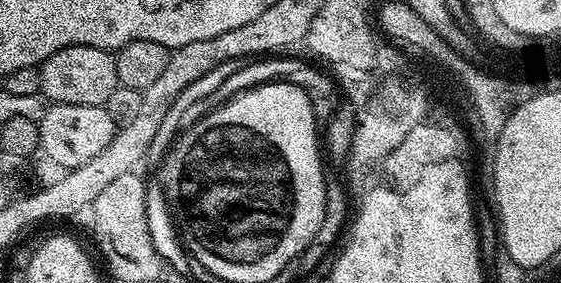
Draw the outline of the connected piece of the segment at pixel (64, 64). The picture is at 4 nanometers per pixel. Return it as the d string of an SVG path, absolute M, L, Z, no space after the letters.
M72 45L55 51L39 66L41 93L46 102L55 105L78 105L95 107L105 105L119 85L117 58L108 49Z

